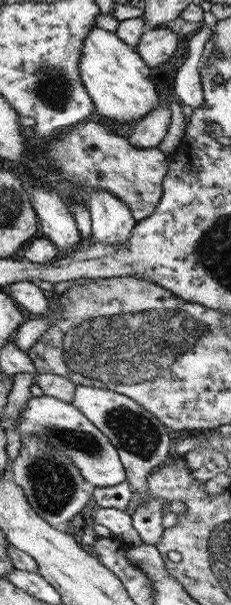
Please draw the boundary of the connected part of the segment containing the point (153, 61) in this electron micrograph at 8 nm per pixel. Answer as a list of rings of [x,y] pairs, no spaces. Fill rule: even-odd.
[[[168,27],[146,29],[136,44],[136,51],[143,56],[148,67],[158,67],[172,57],[181,37],[181,34]]]

